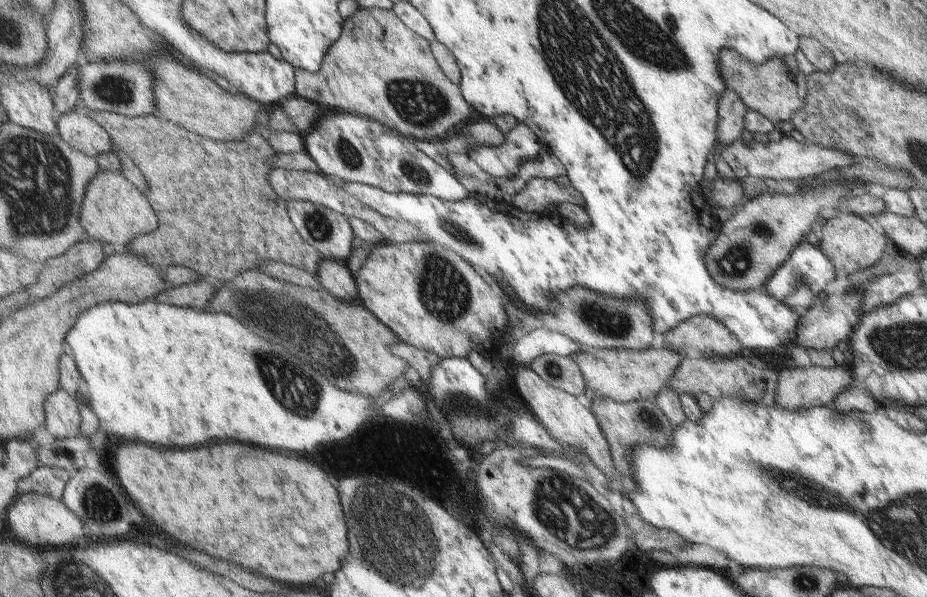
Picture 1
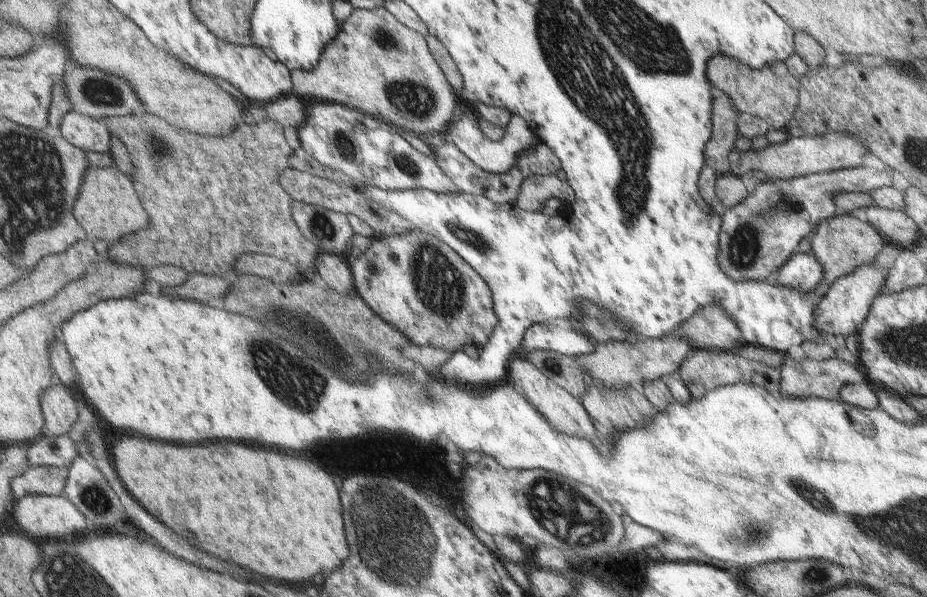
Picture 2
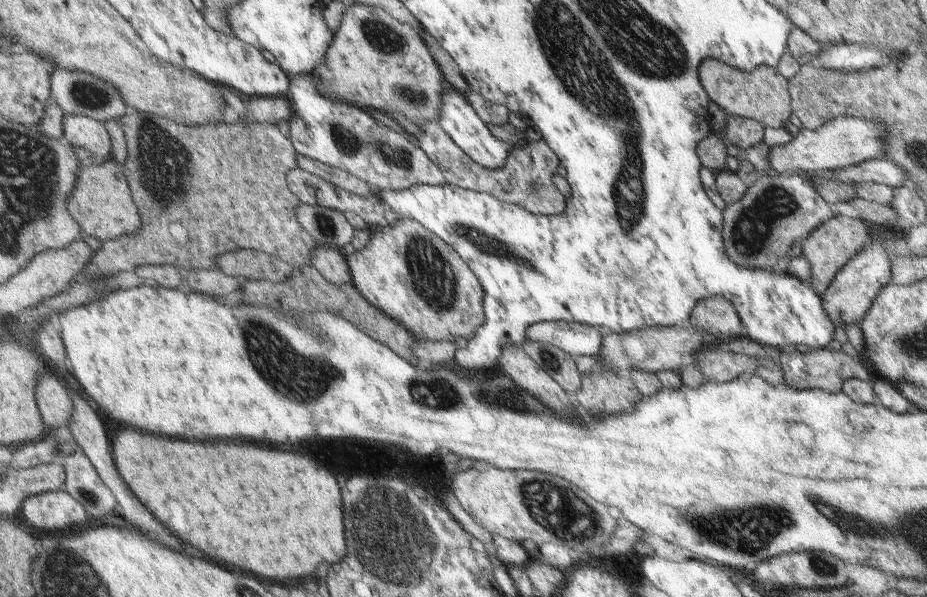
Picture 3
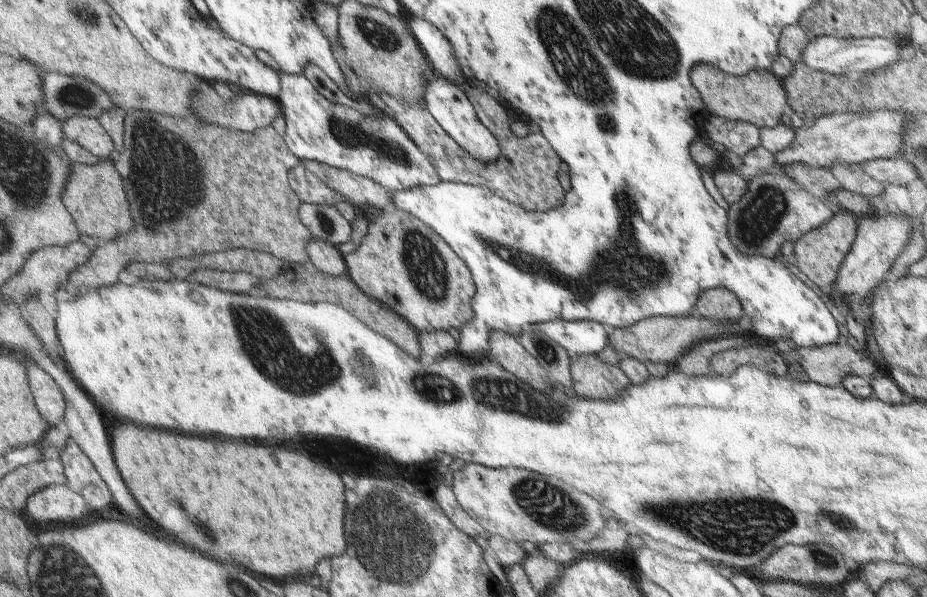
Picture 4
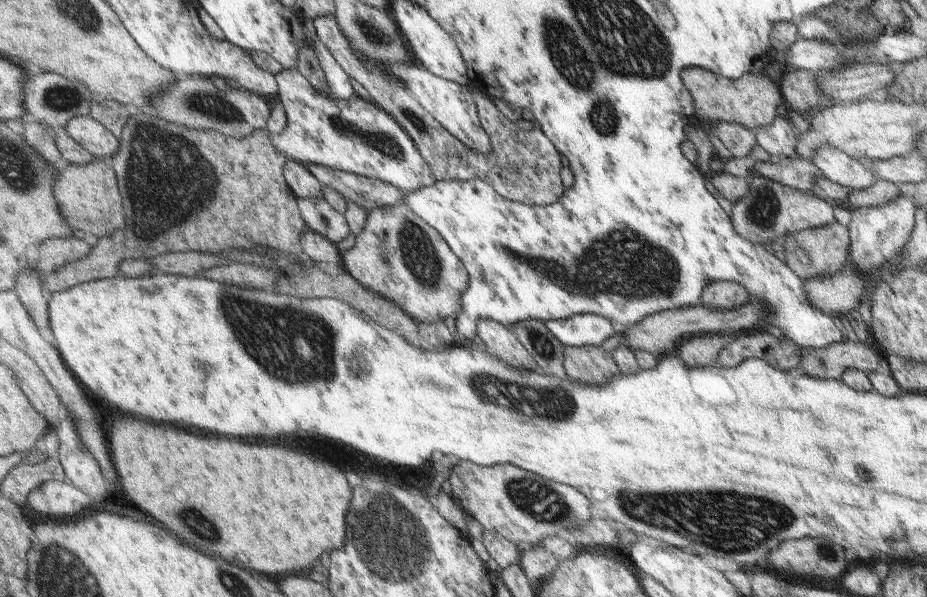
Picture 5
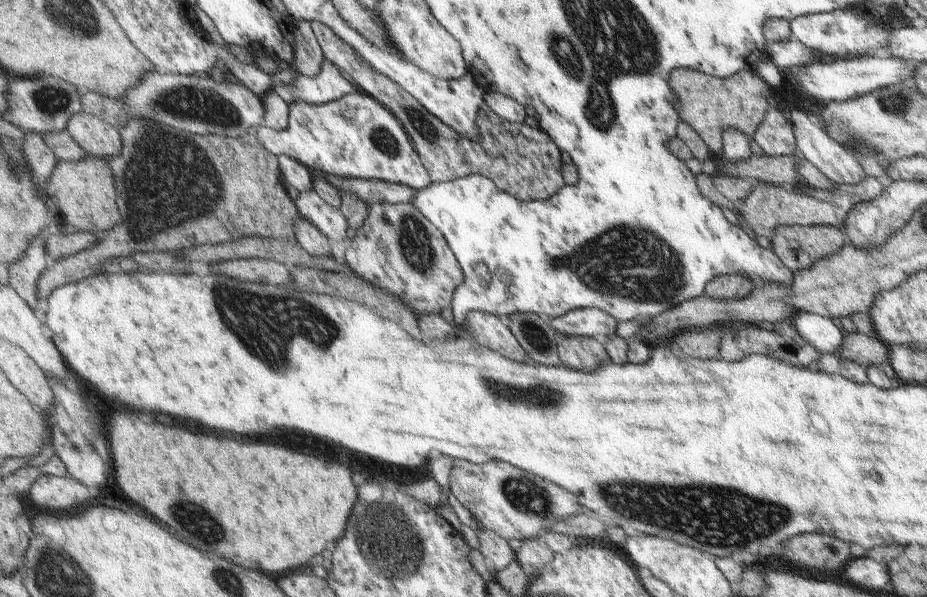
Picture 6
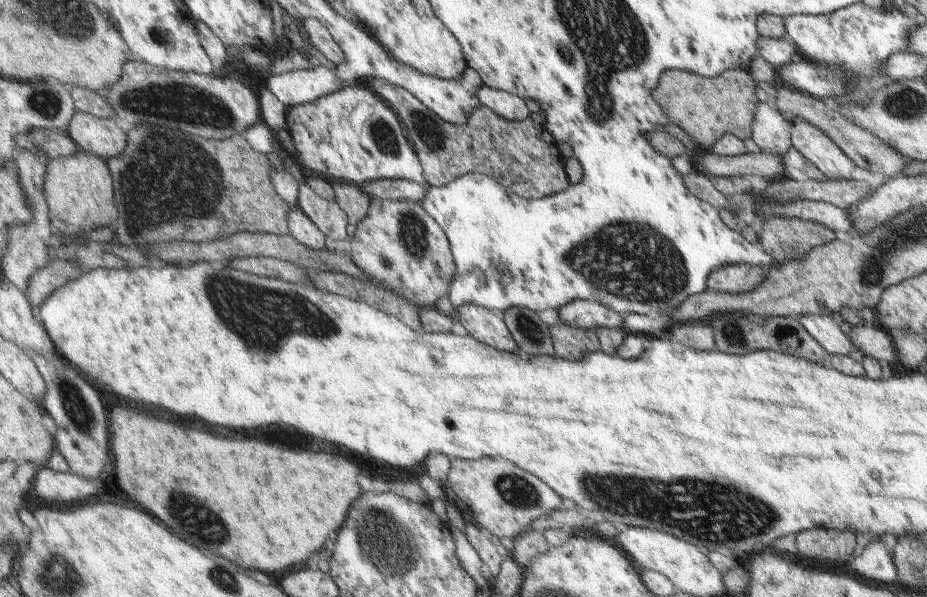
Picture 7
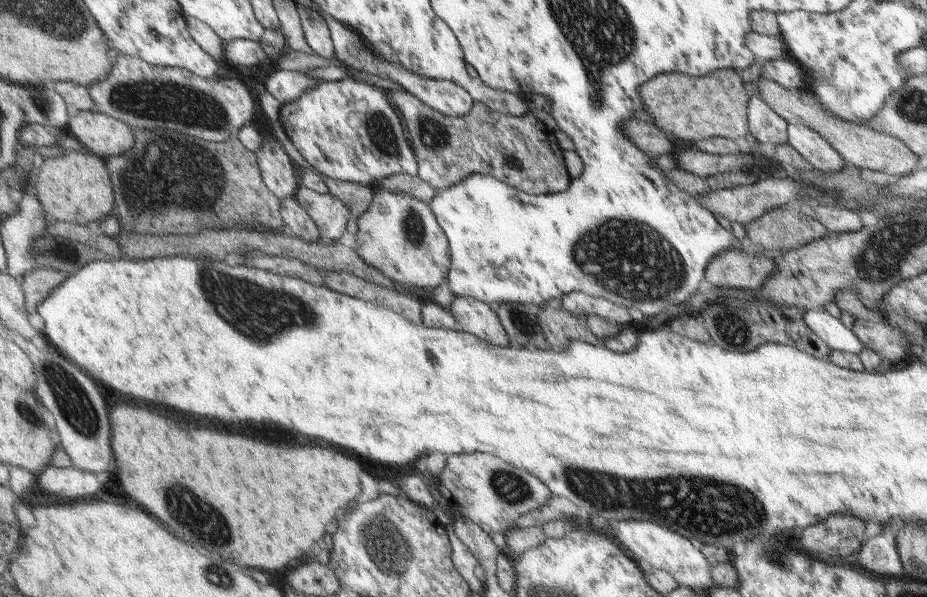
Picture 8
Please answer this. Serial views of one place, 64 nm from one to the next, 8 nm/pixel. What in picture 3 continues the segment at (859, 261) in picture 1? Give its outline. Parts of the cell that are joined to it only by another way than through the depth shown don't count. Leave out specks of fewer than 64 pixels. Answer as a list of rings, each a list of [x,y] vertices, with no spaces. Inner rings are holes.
[[[839,216],[831,218],[831,222],[823,222],[813,234],[809,234],[801,242],[801,258],[805,258],[811,266],[811,278],[809,278],[811,286],[823,294],[833,282],[837,270],[841,270],[847,264],[847,260],[859,252],[859,248],[867,242],[867,238],[869,238],[869,228],[863,220]]]

